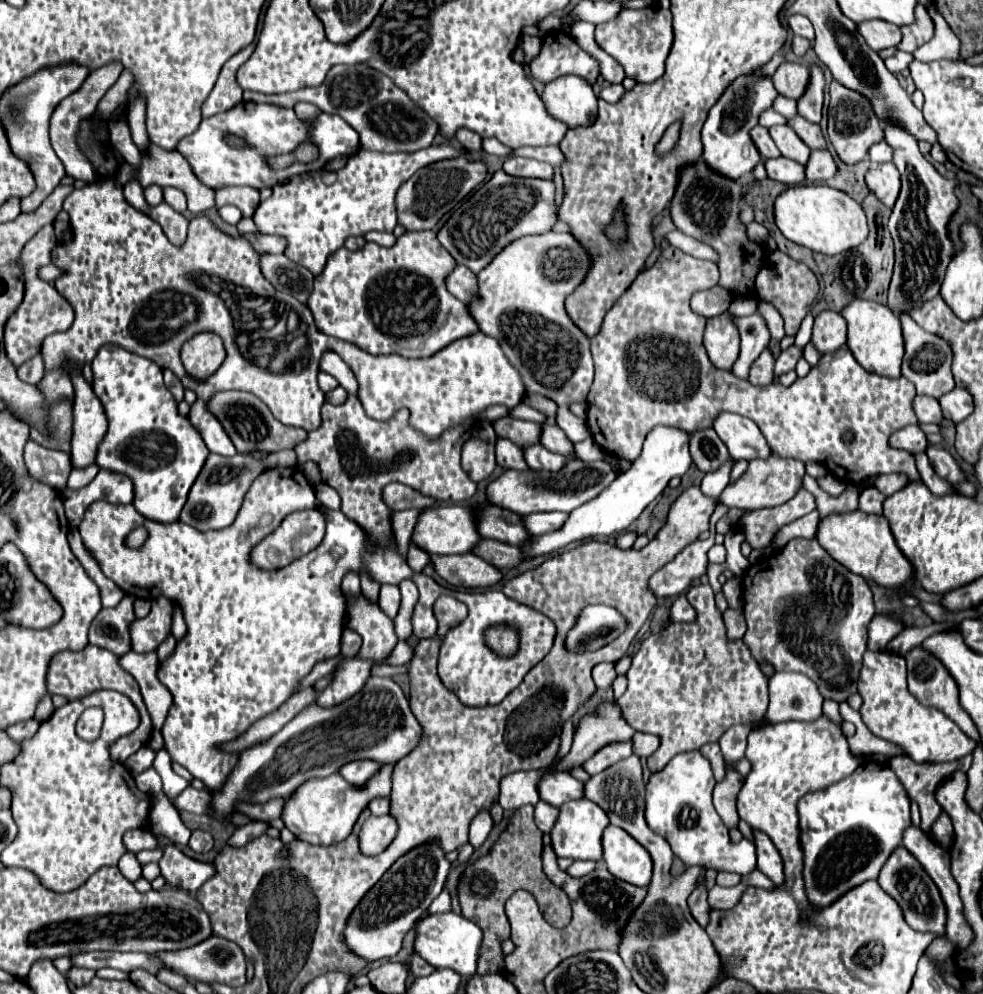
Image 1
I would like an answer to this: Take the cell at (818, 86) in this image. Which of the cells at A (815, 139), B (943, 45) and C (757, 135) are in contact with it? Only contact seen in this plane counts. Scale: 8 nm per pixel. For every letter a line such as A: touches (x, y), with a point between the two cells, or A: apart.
A: touches (808, 119)
B: apart
C: apart

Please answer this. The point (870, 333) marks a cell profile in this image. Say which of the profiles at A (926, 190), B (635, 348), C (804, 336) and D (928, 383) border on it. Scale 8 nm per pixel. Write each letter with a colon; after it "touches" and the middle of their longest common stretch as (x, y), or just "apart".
A: touches (892, 311)
B: touches (866, 369)
C: apart
D: touches (903, 346)

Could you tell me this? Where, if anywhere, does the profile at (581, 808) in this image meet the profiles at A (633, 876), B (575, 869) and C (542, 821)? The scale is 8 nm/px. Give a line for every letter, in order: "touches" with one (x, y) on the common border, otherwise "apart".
A: touches (600, 842)
B: touches (585, 860)
C: touches (555, 820)

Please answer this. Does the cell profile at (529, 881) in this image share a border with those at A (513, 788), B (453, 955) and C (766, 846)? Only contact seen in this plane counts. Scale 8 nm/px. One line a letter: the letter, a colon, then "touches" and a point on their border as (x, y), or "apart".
A: touches (523, 805)
B: touches (480, 940)
C: apart

